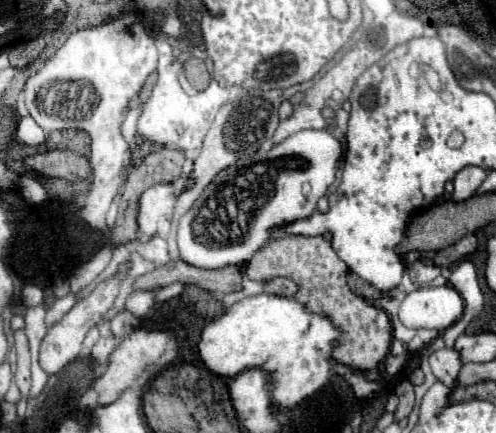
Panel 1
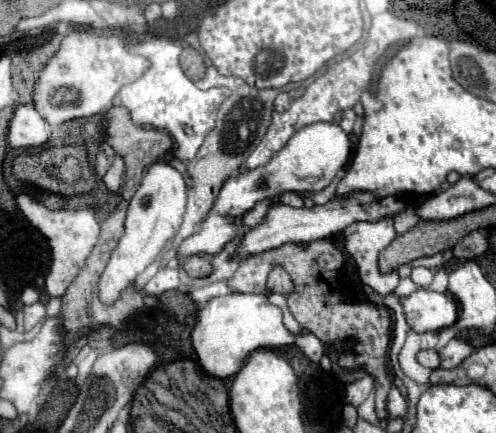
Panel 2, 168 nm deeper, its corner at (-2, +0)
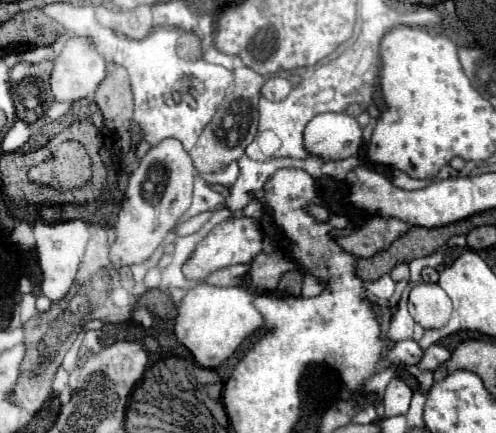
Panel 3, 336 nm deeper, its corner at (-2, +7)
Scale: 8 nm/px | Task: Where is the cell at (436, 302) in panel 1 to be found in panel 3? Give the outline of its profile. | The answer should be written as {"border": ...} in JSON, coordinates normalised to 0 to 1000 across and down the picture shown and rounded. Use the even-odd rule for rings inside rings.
{"border":[[[847,654],[827,672],[827,727],[855,760],[887,760],[911,727],[911,695],[879,654]]]}

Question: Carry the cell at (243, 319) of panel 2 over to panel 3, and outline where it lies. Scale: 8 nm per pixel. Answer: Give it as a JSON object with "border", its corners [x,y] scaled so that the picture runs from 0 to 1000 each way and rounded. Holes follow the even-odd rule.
{"border":[[[419,654],[391,658],[363,695],[359,727],[351,737],[351,774],[359,792],[391,820],[403,848],[435,852],[480,806],[492,778],[532,751],[524,723],[508,704],[508,691],[512,681],[492,663],[431,663]]]}

